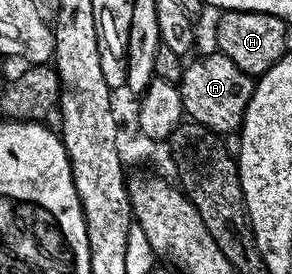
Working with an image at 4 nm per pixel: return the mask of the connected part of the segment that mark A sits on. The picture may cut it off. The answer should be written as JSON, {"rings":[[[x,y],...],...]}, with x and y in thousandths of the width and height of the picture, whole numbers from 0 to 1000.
{"rings":[[[719,182],[719,201],[634,230],[634,263],[620,274],[616,321],[627,354],[627,398],[658,445],[695,456],[712,478],[771,496],[795,478],[822,482],[825,449],[846,412],[846,383],[866,350],[870,277],[832,266],[791,208],[760,186]]]}

